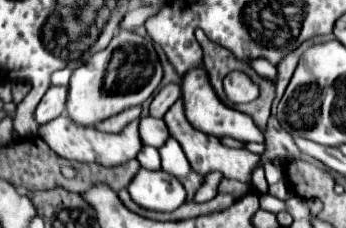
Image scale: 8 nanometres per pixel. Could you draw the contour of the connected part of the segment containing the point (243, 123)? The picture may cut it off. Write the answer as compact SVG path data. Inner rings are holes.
M193 68L193 72L189 72L189 76L184 76L182 79L181 86L183 100L185 100L185 114L189 116L189 122L197 130L219 136L219 138L221 136L231 136L231 138L241 140L241 142L263 142L265 140L263 130L257 124L253 124L251 116L245 116L239 110L233 110L233 108L225 106L217 98L217 94L213 92L213 88L209 84L205 68Z

